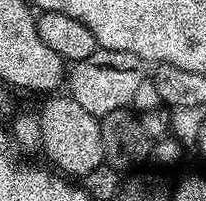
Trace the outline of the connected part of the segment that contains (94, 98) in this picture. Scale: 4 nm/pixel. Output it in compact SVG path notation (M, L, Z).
M100 47L88 55L88 59L80 59L69 66L68 93L76 103L80 103L80 107L84 107L84 111L101 119L112 111L133 106L140 83L147 80L146 69L144 62L128 51L112 51Z

